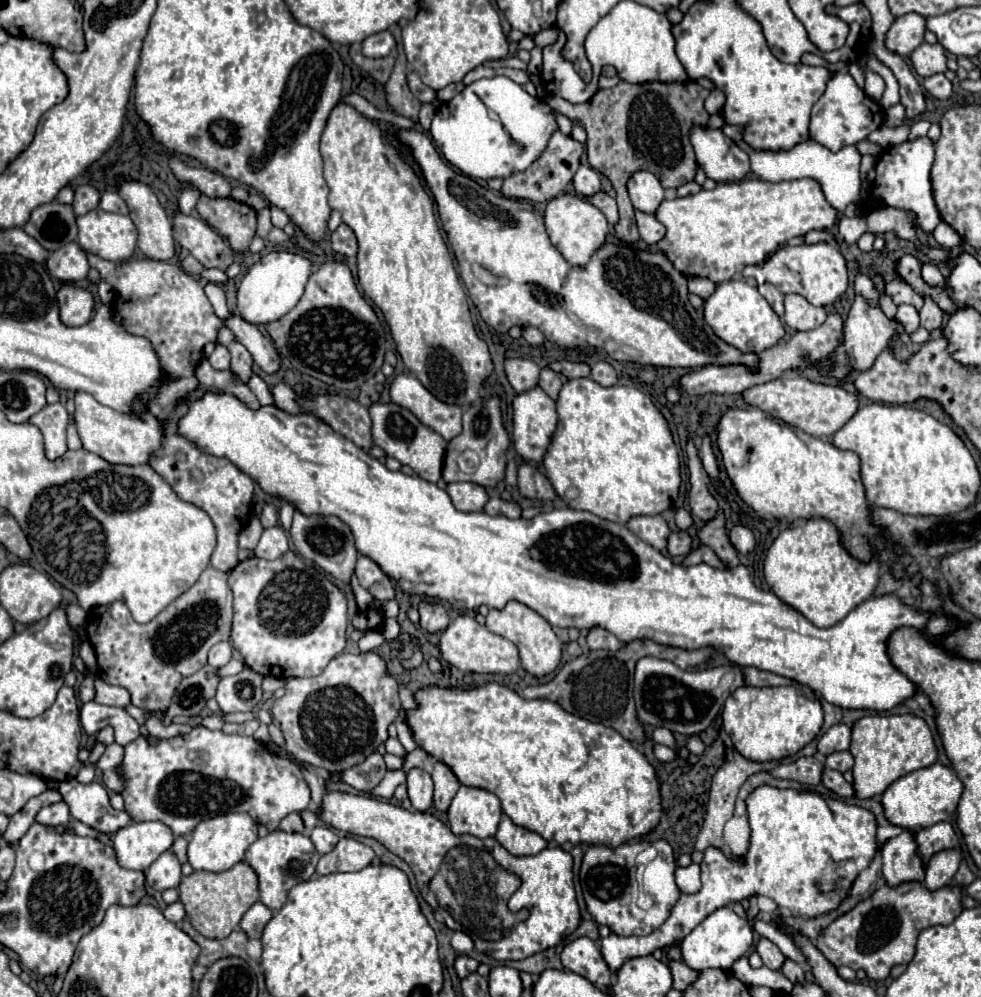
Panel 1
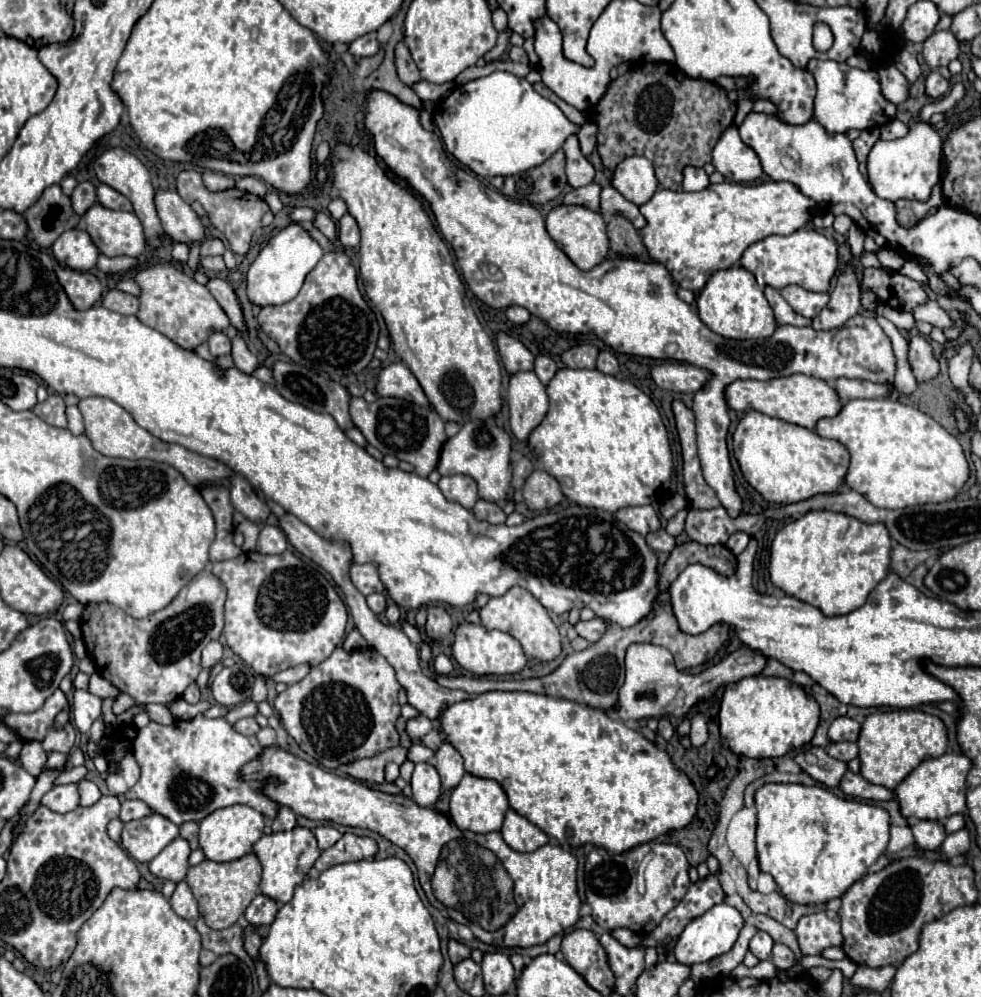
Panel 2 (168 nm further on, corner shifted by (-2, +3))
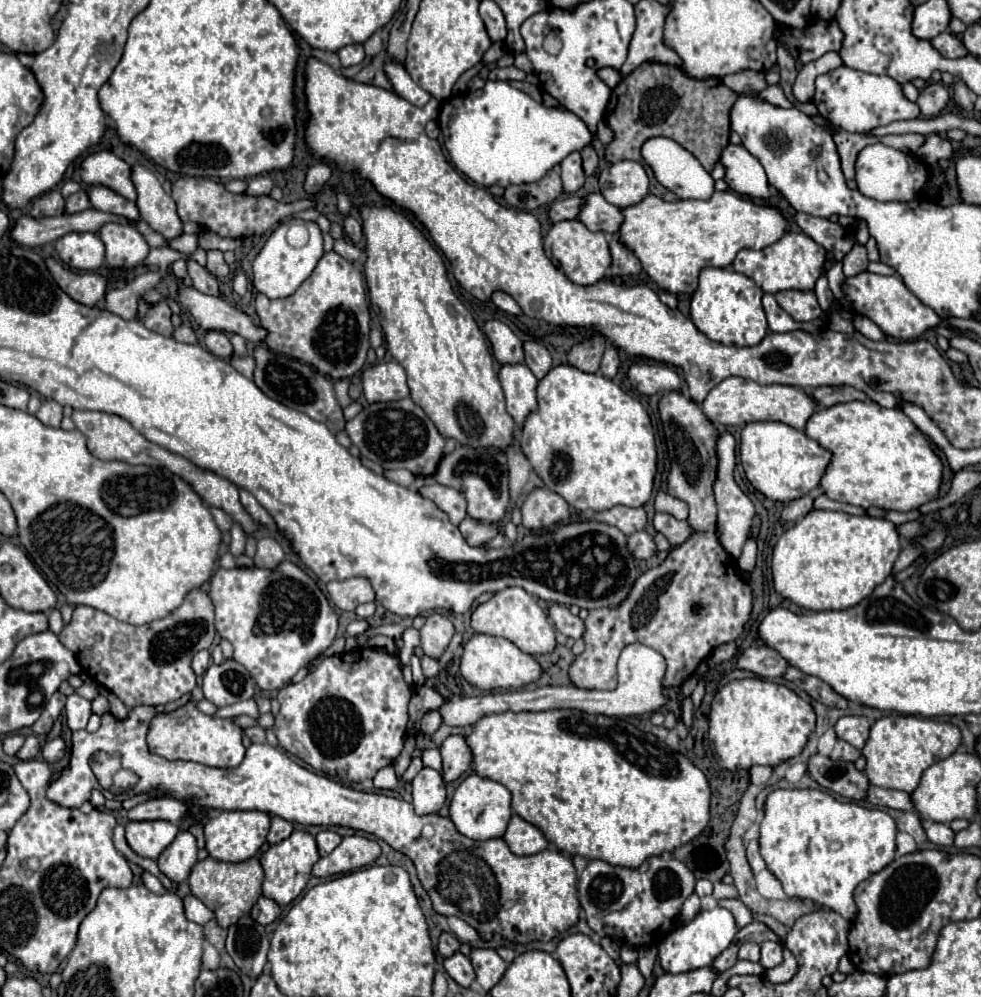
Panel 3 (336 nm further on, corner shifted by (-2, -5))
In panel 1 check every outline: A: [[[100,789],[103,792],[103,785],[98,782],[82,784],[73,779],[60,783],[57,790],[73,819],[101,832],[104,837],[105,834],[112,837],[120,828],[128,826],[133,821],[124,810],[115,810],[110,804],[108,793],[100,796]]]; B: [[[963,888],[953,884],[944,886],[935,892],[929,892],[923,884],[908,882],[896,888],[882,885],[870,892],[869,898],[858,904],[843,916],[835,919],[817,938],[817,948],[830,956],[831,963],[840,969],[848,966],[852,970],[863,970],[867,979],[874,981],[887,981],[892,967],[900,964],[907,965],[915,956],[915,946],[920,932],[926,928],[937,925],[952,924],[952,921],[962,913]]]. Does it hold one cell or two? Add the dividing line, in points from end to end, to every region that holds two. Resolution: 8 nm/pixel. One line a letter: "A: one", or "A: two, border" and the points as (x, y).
A: one
B: one

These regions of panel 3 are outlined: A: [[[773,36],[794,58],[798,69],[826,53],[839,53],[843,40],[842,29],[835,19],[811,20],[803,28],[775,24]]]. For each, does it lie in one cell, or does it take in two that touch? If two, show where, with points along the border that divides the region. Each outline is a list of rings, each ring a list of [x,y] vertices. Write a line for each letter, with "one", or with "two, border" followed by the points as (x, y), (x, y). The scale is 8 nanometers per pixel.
A: one

